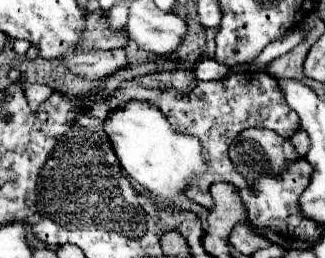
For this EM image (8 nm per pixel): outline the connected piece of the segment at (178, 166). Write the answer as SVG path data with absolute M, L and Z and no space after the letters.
M131 100L125 106L115 108L103 126L121 168L137 180L151 198L163 204L163 200L173 200L177 192L183 192L187 182L205 170L201 156L201 144L193 136L181 136L171 132L163 112L149 102Z

